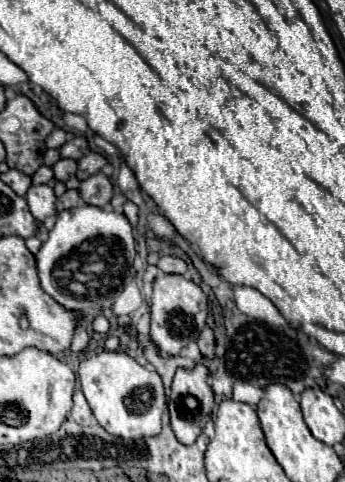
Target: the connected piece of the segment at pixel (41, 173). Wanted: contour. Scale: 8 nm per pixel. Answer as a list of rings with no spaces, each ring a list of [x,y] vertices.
[[[40,166],[40,170],[36,170],[36,174],[32,174],[32,184],[48,184],[52,182],[54,174],[50,166]]]

